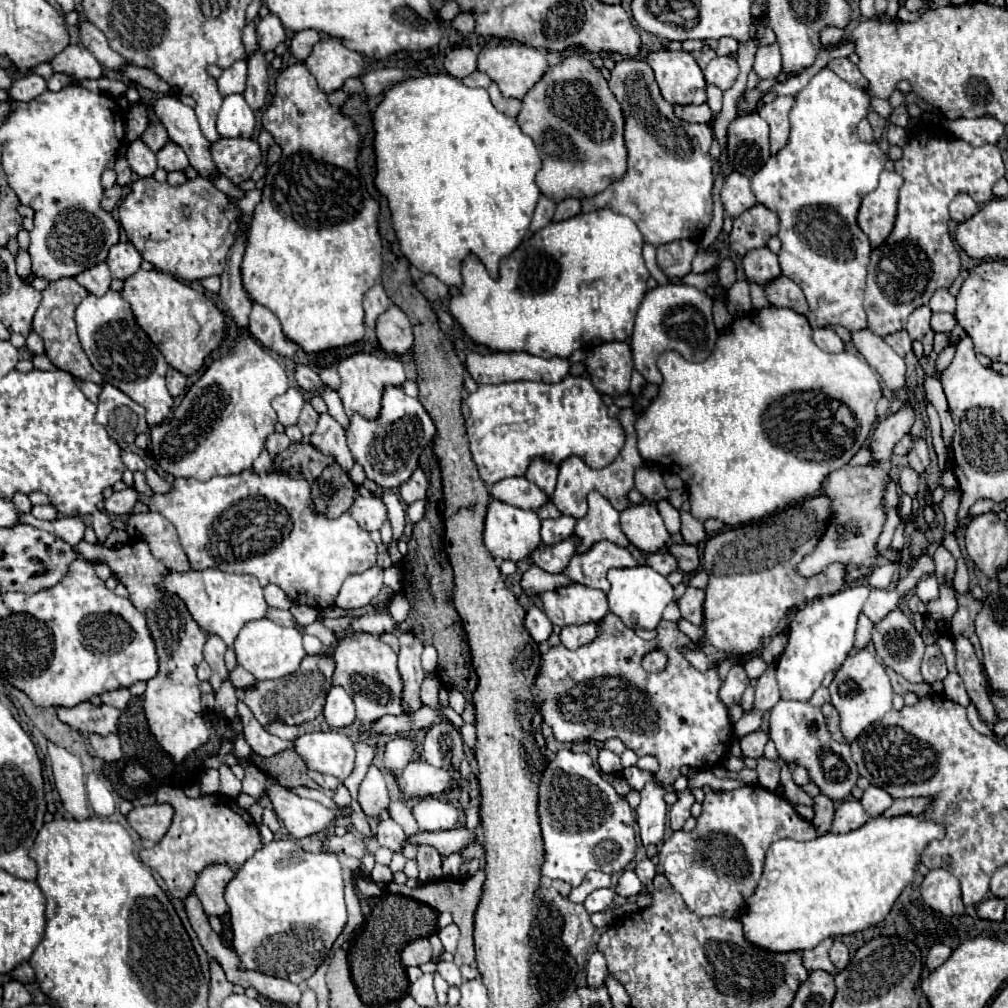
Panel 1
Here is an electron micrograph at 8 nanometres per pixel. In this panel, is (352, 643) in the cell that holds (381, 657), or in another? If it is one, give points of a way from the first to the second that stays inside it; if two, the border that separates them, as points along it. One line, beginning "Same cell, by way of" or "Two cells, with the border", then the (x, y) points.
Same cell, by way of (368, 656)

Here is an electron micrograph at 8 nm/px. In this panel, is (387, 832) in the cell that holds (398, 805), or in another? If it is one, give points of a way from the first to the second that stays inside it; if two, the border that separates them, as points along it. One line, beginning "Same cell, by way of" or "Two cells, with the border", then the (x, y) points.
Two cells, with the border (387, 814), (390, 815), (390, 817), (395, 822), (397, 822), (399, 826), (401, 826), (401, 828), (405, 831), (405, 834), (408, 837)

